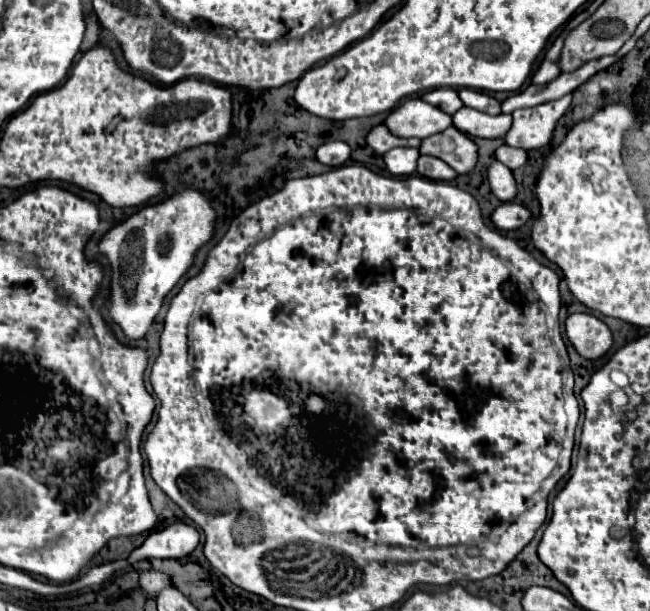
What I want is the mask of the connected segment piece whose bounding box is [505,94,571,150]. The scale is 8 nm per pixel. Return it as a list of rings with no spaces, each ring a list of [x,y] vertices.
[[[571,94],[555,102],[545,102],[531,108],[521,108],[513,112],[513,126],[505,134],[505,144],[521,150],[541,148],[551,140],[557,120],[565,114],[571,104]]]

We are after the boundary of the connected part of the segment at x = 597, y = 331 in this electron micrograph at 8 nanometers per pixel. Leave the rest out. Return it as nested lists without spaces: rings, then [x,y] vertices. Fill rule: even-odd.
[[[571,314],[565,322],[565,334],[575,350],[587,360],[603,358],[613,346],[607,324],[591,314]]]

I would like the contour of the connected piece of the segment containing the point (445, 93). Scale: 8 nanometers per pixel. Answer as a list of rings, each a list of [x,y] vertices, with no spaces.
[[[451,88],[425,92],[425,94],[421,94],[421,100],[425,100],[425,102],[429,102],[429,104],[437,106],[439,110],[443,110],[443,112],[447,112],[447,114],[455,114],[455,112],[463,106],[463,102],[459,100],[457,92],[455,92],[455,90],[451,90]]]

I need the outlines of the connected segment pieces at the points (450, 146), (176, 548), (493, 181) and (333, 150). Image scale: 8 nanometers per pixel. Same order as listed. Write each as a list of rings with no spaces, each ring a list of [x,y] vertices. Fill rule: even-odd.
[[[455,126],[425,138],[419,146],[419,152],[447,162],[457,174],[469,172],[477,162],[477,146]]]
[[[175,522],[163,530],[157,530],[145,538],[145,542],[135,548],[137,560],[143,558],[183,558],[189,552],[195,550],[199,544],[199,532],[185,524],[185,522]]]
[[[493,162],[487,168],[487,182],[491,186],[491,192],[501,200],[501,202],[509,202],[515,194],[515,178],[511,174],[511,170],[507,166],[503,166],[501,162]]]
[[[327,142],[317,148],[317,160],[325,166],[343,166],[349,160],[351,148],[345,142]]]

